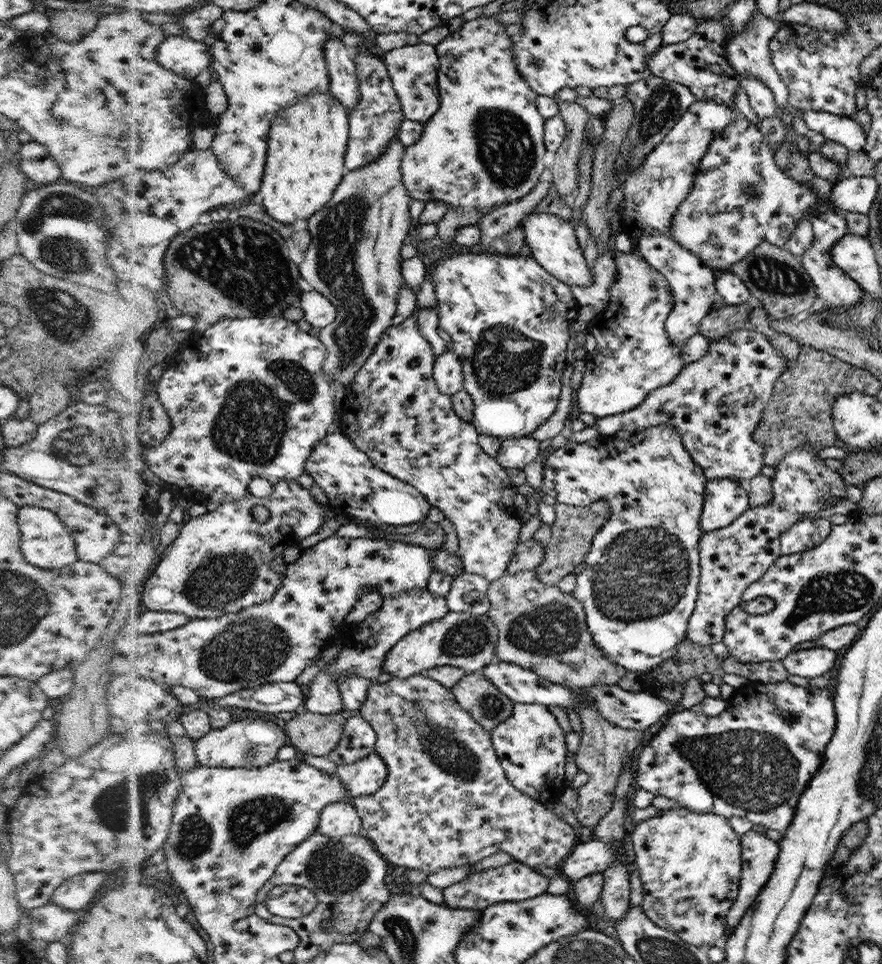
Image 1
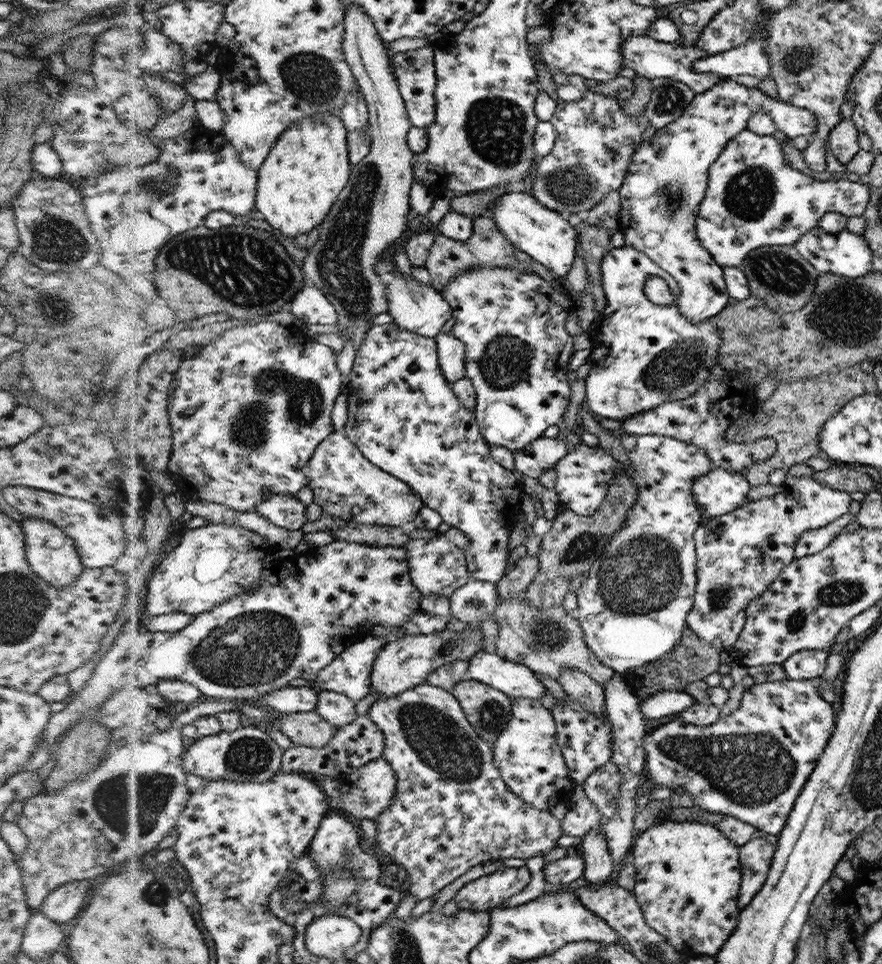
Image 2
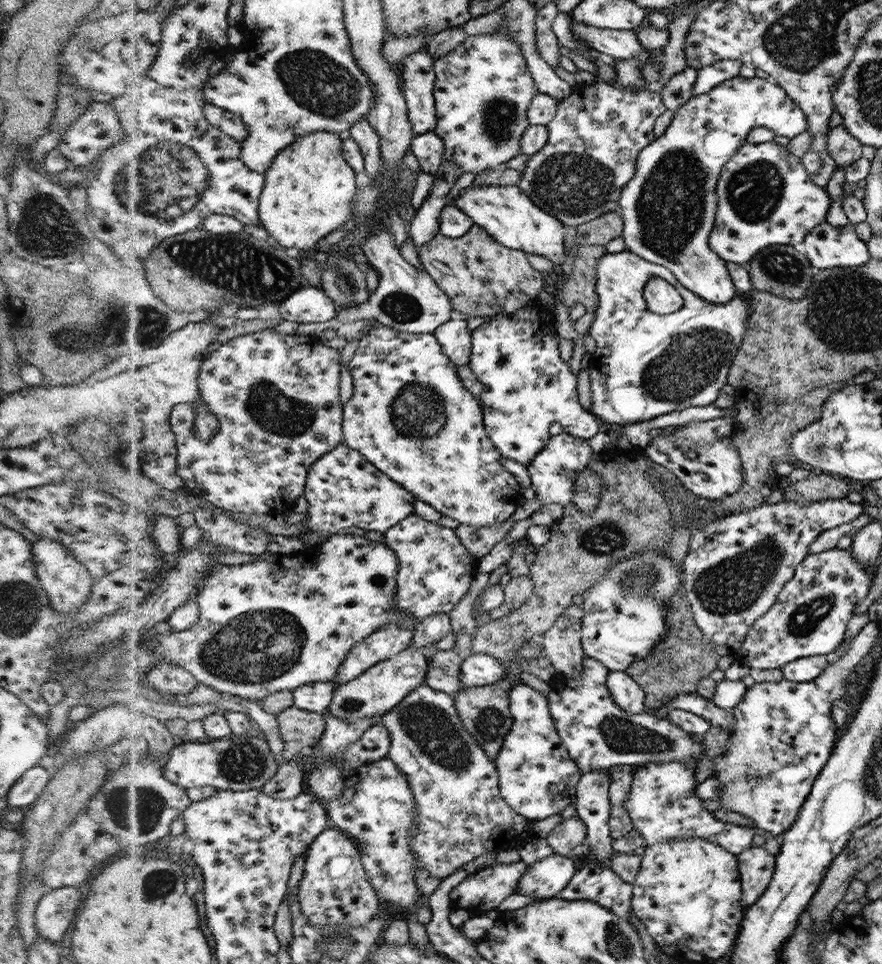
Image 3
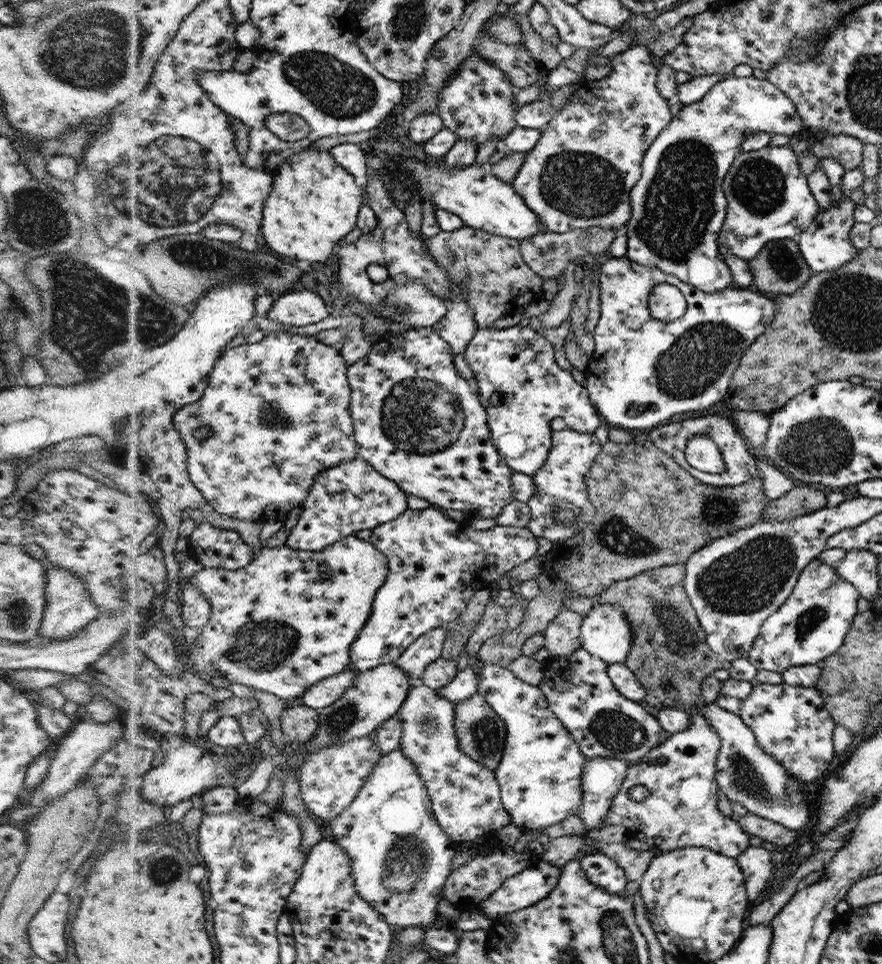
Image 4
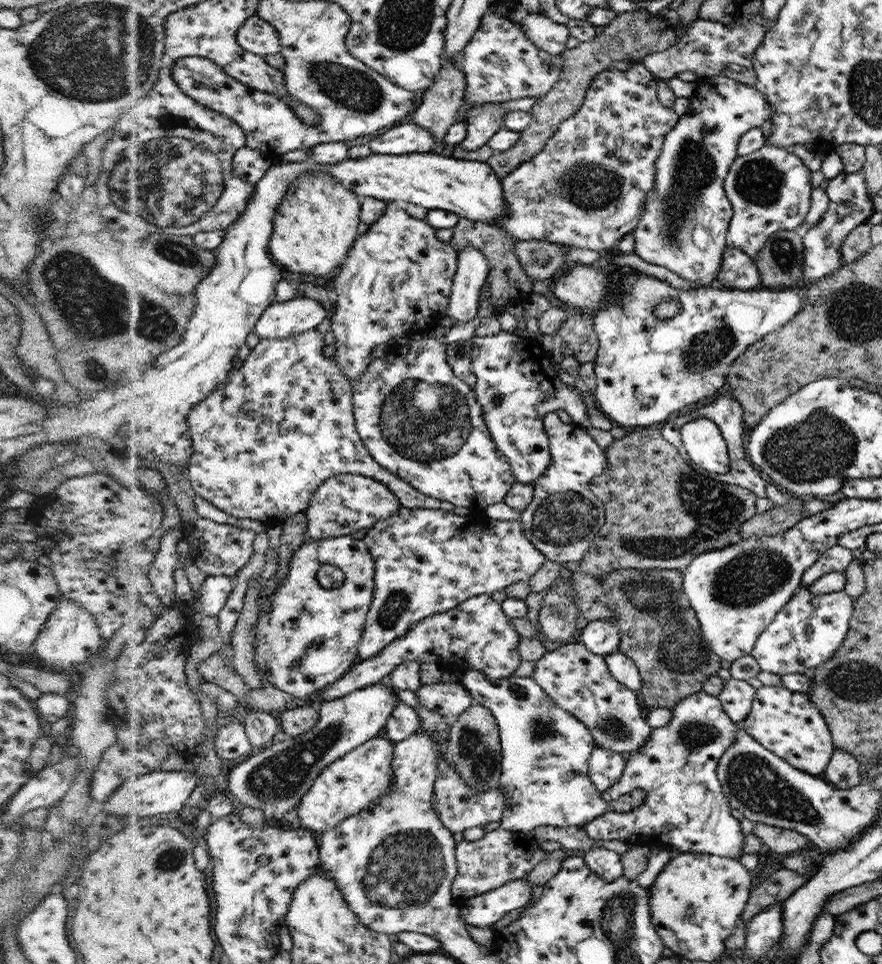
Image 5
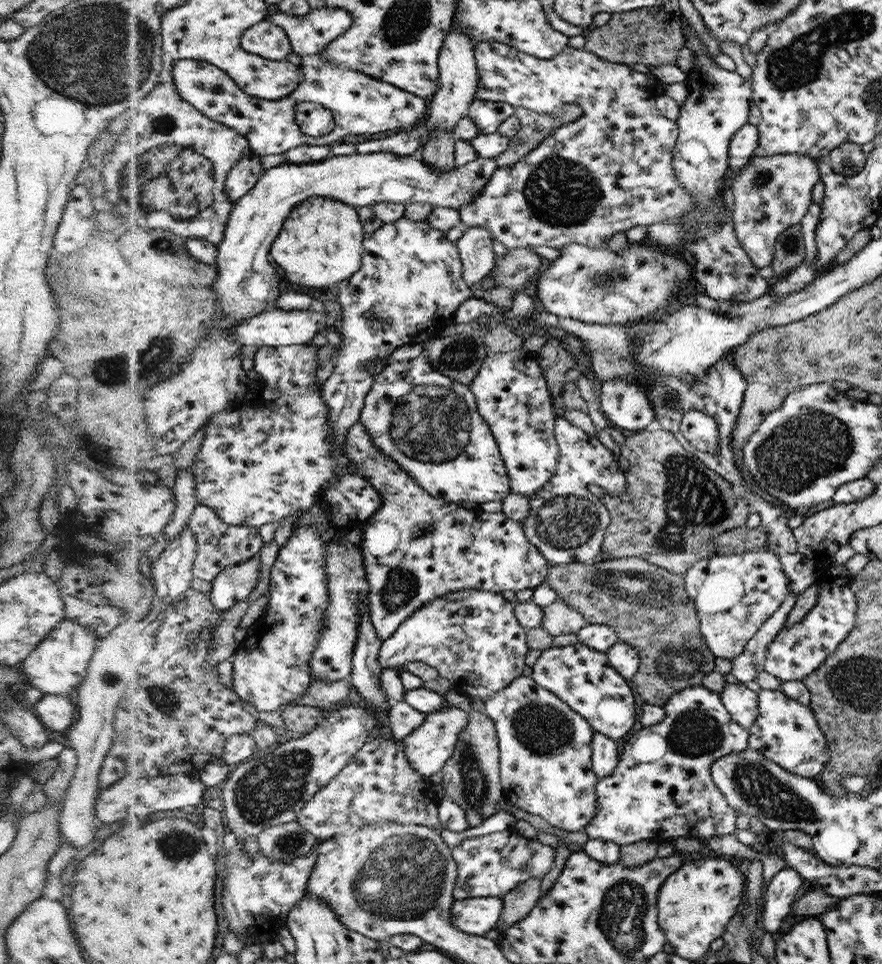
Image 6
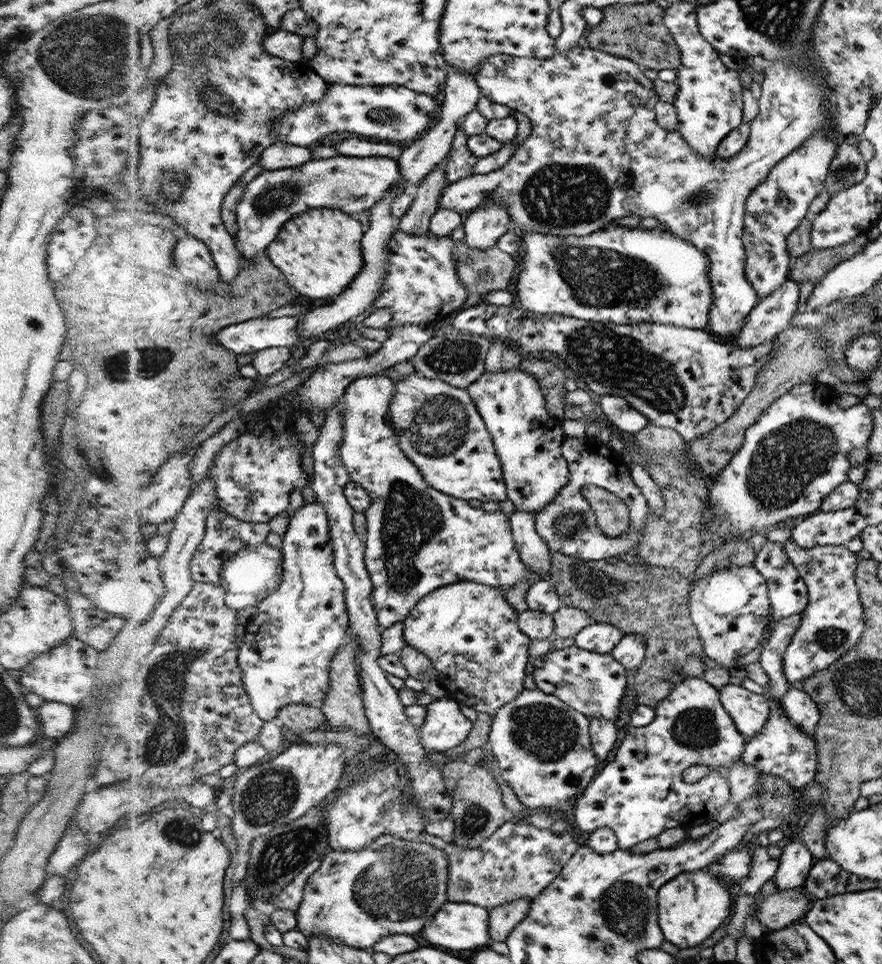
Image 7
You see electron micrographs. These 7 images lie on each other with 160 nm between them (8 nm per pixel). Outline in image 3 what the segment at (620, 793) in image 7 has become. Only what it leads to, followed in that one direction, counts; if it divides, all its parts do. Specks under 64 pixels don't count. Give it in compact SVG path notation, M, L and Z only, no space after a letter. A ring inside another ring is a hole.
M694 759L691 761L668 761L665 763L648 763L636 767L630 783L628 798L623 806L632 819L633 828L638 830L645 845L668 842L679 838L703 838L715 842L728 852L737 856L753 846L754 830L740 830L740 825L727 823L714 818L710 811L702 806L702 800L694 796Z

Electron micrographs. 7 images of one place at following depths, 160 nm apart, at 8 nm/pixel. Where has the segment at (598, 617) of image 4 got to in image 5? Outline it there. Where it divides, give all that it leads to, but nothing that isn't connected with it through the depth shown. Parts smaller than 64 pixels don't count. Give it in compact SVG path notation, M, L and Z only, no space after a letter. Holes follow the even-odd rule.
M590 620L582 629L579 641L595 654L606 658L618 651L622 643L619 628L609 620Z

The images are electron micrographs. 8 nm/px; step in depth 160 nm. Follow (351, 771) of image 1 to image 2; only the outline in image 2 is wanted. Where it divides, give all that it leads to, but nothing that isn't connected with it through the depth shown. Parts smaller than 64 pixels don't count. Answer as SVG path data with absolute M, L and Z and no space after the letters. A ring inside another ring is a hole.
M380 757L362 768L356 769L352 774L345 775L340 788L341 802L335 804L343 814L350 816L358 825L364 818L369 818L376 824L377 818L383 814L385 808L393 803L397 792L397 782L399 782L399 778L395 769L392 768L392 764Z

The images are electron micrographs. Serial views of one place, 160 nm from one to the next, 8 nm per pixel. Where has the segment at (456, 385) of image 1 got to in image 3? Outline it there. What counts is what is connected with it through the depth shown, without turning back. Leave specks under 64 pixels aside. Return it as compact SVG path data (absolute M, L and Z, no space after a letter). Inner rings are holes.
M450 319L433 332L433 335L439 339L443 352L458 368L470 362L473 349L472 325L469 319Z

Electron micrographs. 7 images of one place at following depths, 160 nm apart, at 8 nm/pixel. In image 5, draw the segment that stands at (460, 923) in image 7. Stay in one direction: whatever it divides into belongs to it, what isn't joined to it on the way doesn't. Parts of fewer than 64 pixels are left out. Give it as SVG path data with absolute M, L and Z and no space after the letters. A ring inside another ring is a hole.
M528 879L514 880L495 891L467 899L462 905L464 921L473 927L489 927L512 910L526 908L533 898L533 888Z

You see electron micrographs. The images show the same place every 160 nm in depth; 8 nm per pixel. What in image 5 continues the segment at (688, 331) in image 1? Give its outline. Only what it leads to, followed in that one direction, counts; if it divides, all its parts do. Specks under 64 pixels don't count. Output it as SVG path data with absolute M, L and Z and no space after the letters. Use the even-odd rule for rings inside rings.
M726 76L698 79L696 93L689 96L689 109L679 117L676 126L664 139L661 155L657 160L657 180L653 192L646 197L646 207L641 222L632 232L635 252L650 264L668 268L700 287L716 285L716 277L726 248L729 222L734 208L726 198L724 181L738 158L739 140L744 133L771 120L771 104L755 86L742 84Z

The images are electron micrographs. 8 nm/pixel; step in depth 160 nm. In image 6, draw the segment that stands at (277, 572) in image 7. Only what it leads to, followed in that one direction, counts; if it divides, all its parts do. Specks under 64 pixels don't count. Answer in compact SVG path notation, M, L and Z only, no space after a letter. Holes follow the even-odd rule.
M258 554L220 573L220 576L212 582L213 600L218 608L230 610L254 594L254 590L260 584L260 578L262 578L262 556Z

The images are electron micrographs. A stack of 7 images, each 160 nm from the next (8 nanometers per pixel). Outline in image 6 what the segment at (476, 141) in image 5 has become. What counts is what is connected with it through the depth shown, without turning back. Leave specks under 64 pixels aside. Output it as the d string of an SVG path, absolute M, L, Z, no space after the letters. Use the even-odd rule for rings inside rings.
M476 99L470 105L467 116L476 123L482 134L492 134L514 113L515 107L511 104Z

